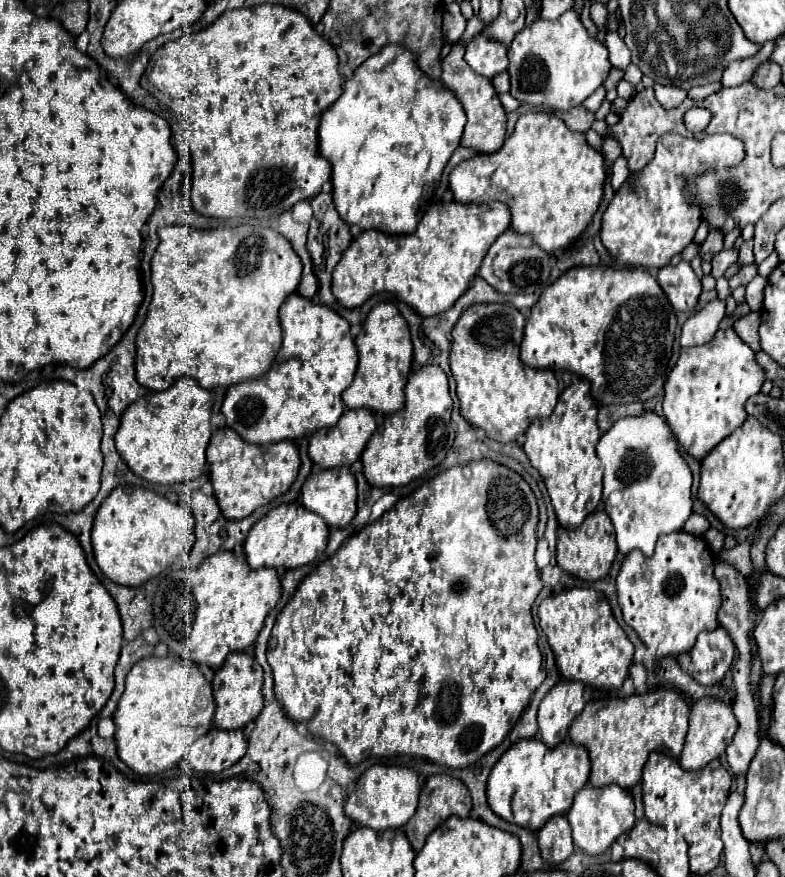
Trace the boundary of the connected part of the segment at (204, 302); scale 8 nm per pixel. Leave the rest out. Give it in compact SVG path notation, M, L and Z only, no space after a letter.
M164 226L158 230L160 236L160 244L154 252L152 258L152 286L154 286L154 296L152 302L148 306L146 312L146 320L142 324L142 328L138 330L136 336L136 378L140 382L140 386L152 390L152 392L162 392L166 390L172 380L180 378L180 376L192 376L198 380L200 386L204 388L216 388L216 386L234 386L238 382L246 382L246 380L254 380L262 374L266 374L280 350L282 344L282 330L280 330L280 320L278 320L278 310L282 306L282 302L296 292L296 286L300 282L300 274L302 274L302 262L298 258L298 254L292 250L292 244L278 232L270 230L270 228L260 228L260 226L226 226L226 228L216 228L216 230L196 230L190 226Z

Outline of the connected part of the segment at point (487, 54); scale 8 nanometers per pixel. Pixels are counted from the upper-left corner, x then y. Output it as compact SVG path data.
M476 34L474 40L466 46L464 60L468 62L468 66L476 74L492 78L494 74L498 74L498 72L502 72L502 70L508 68L506 50L508 48L504 44Z

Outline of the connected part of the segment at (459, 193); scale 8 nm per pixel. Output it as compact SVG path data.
M528 112L518 118L514 132L504 140L504 146L498 152L488 156L476 154L474 158L460 162L450 174L450 190L456 202L480 204L488 200L488 188L498 188L496 198L510 208L514 232L530 234L544 252L552 254L558 248L566 248L586 230L594 212L598 210L604 180L604 156L586 144L584 134L568 130L564 120L554 112Z

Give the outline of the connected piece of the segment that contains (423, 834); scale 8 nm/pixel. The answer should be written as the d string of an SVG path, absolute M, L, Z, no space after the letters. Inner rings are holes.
M436 774L436 776L430 776L422 790L420 790L420 802L418 802L418 810L416 814L408 820L404 832L406 832L406 838L410 842L410 846L414 848L414 852L420 852L426 838L436 830L436 826L440 826L448 816L460 816L460 818L466 818L472 810L472 798L468 794L468 788L464 786L464 782L460 782L458 778L450 776L450 774Z

